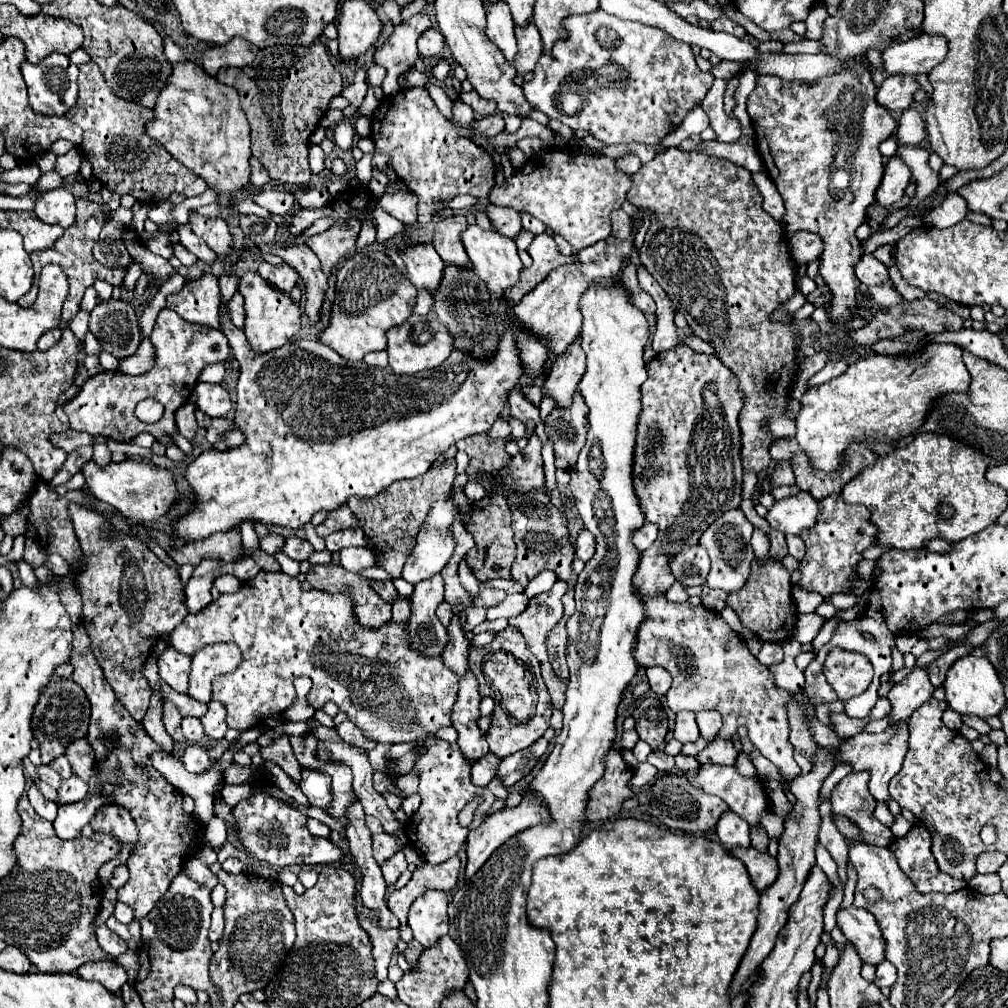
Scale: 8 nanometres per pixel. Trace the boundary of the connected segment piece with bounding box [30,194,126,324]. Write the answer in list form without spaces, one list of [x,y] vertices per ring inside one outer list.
[[[92,194],[92,202],[90,200],[76,200],[76,222],[64,230],[64,234],[56,240],[54,246],[46,248],[46,250],[40,250],[40,252],[32,252],[30,258],[32,258],[32,266],[34,266],[34,272],[40,276],[40,270],[46,266],[46,264],[58,264],[62,266],[62,270],[66,272],[68,276],[68,284],[70,284],[70,290],[68,290],[68,296],[66,296],[66,302],[62,306],[62,322],[70,322],[76,312],[80,310],[80,300],[84,296],[84,290],[96,280],[108,280],[110,284],[120,284],[124,274],[126,274],[126,268],[102,268],[96,258],[92,256],[92,248],[94,248],[94,242],[98,240],[98,234],[104,226],[104,216],[108,214],[108,208],[102,204],[102,198],[100,194]]]

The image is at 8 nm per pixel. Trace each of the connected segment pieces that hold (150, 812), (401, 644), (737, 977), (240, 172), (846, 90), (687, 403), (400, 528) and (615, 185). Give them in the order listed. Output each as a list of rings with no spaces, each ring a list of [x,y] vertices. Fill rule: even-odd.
[[[74,624],[74,648],[70,654],[70,664],[74,666],[72,680],[82,686],[86,692],[92,718],[88,730],[88,742],[96,752],[96,764],[100,770],[100,778],[104,780],[104,792],[114,796],[114,804],[128,806],[140,840],[134,846],[132,856],[128,858],[130,880],[126,886],[118,890],[118,900],[128,904],[134,910],[134,918],[142,920],[166,894],[170,882],[180,874],[182,862],[188,854],[196,854],[202,848],[202,824],[190,816],[182,814],[182,794],[174,792],[174,786],[162,778],[154,768],[150,768],[150,754],[160,750],[158,744],[140,728],[140,724],[128,714],[128,710],[118,702],[112,686],[104,678],[102,666],[96,662],[90,650],[90,638],[82,624]],[[142,770],[150,770],[150,776],[142,778]]]
[[[260,570],[254,578],[246,580],[238,592],[234,592],[234,594],[222,594],[218,600],[210,602],[210,606],[206,606],[206,610],[198,612],[198,614],[188,614],[188,616],[172,630],[172,644],[176,646],[176,650],[180,650],[180,652],[184,652],[184,654],[190,654],[190,656],[194,656],[194,654],[196,654],[202,646],[206,646],[206,644],[214,644],[214,642],[234,642],[234,644],[238,644],[238,648],[242,650],[242,666],[240,666],[234,674],[226,674],[226,676],[222,676],[222,678],[216,678],[214,684],[212,684],[212,698],[218,700],[218,702],[222,702],[222,704],[226,706],[226,710],[228,710],[226,722],[228,722],[228,728],[232,728],[232,730],[244,732],[244,730],[248,730],[248,728],[252,728],[252,726],[264,722],[266,718],[272,718],[274,714],[282,714],[282,712],[296,700],[294,678],[298,678],[298,676],[310,676],[310,678],[312,678],[312,690],[308,692],[306,700],[308,700],[308,704],[310,704],[314,710],[322,710],[322,706],[330,700],[330,702],[334,702],[342,712],[346,712],[348,720],[354,722],[354,724],[366,734],[366,738],[370,738],[372,742],[386,744],[386,742],[392,742],[390,738],[404,738],[402,742],[416,742],[410,752],[416,756],[416,758],[414,758],[414,768],[412,768],[412,772],[420,778],[418,794],[422,796],[422,804],[420,804],[418,812],[408,818],[406,836],[408,836],[410,844],[412,844],[416,850],[420,850],[420,852],[424,854],[426,862],[432,864],[432,866],[436,866],[436,864],[442,864],[442,862],[446,862],[448,858],[456,856],[456,854],[460,852],[462,844],[466,842],[466,836],[468,836],[470,830],[458,824],[458,812],[466,806],[466,802],[470,802],[476,794],[484,796],[484,804],[482,804],[478,810],[484,810],[484,812],[488,814],[496,798],[494,798],[494,794],[492,794],[486,786],[476,786],[476,784],[472,782],[470,770],[472,770],[474,762],[470,762],[470,760],[460,752],[460,746],[436,738],[436,732],[438,732],[438,730],[452,726],[450,714],[452,714],[452,706],[454,706],[454,702],[456,702],[456,698],[458,698],[458,674],[454,674],[454,670],[450,670],[450,668],[442,662],[442,656],[424,656],[424,654],[420,654],[418,650],[414,650],[414,648],[410,646],[410,636],[406,634],[406,632],[408,632],[408,626],[406,626],[406,624],[408,624],[408,622],[388,622],[388,624],[382,624],[380,628],[362,626],[362,624],[358,622],[356,614],[354,614],[354,600],[352,600],[348,594],[342,594],[342,592],[330,594],[330,592],[316,590],[316,588],[302,590],[298,578],[292,578],[292,576],[288,576],[286,572],[282,572],[282,570],[280,570],[280,572],[264,572],[264,570]]]
[[[822,750],[822,758],[818,758],[818,766],[812,766],[812,770],[806,776],[798,776],[798,778],[794,778],[790,782],[790,792],[796,796],[796,804],[794,804],[794,810],[790,812],[790,816],[786,818],[784,834],[778,840],[778,866],[780,866],[780,874],[778,874],[776,882],[770,888],[766,888],[762,892],[762,896],[760,896],[758,928],[756,928],[756,932],[754,932],[754,936],[750,940],[750,946],[748,946],[748,950],[746,950],[746,954],[744,954],[736,974],[734,974],[734,980],[732,980],[732,986],[730,986],[730,1000],[734,1000],[742,992],[742,986],[748,982],[748,978],[758,972],[760,964],[774,950],[776,938],[778,938],[782,926],[786,924],[788,910],[798,900],[798,894],[802,892],[802,886],[808,880],[810,870],[816,864],[814,846],[816,846],[816,840],[818,840],[818,826],[820,826],[818,792],[820,792],[820,786],[822,786],[824,778],[832,772],[834,766],[836,766],[836,762],[830,758],[830,754],[826,754],[826,750]]]
[[[190,60],[170,66],[172,74],[156,98],[154,118],[146,122],[146,134],[204,178],[208,188],[218,192],[218,206],[230,208],[234,206],[232,192],[246,190],[250,182],[250,124],[240,108],[240,96],[232,86],[218,82]]]
[[[856,66],[854,70],[846,74],[838,74],[836,78],[822,78],[822,82],[816,82],[816,86],[802,86],[800,82],[778,82],[778,78],[758,78],[756,88],[748,96],[748,114],[752,118],[752,128],[756,134],[756,146],[762,156],[762,164],[776,184],[780,196],[784,198],[786,216],[784,226],[788,238],[795,231],[807,230],[820,234],[824,240],[824,252],[820,254],[820,276],[824,278],[828,290],[830,290],[830,310],[828,318],[834,328],[840,330],[840,338],[832,344],[832,348],[826,348],[822,352],[816,352],[814,356],[806,358],[798,370],[798,378],[794,378],[794,398],[800,400],[806,392],[806,382],[812,374],[824,368],[824,364],[834,358],[834,354],[848,358],[852,354],[858,356],[858,344],[852,340],[854,328],[848,326],[848,320],[854,318],[856,302],[856,290],[860,286],[858,278],[854,276],[854,266],[860,262],[860,242],[854,234],[854,230],[864,222],[866,208],[874,202],[876,188],[880,186],[882,174],[884,174],[884,162],[882,154],[878,152],[878,144],[886,140],[894,128],[896,120],[890,116],[890,112],[876,104],[876,86],[872,82],[872,76],[864,66]]]
[[[676,346],[670,350],[664,350],[660,354],[654,356],[652,362],[646,364],[648,370],[648,380],[640,386],[640,394],[642,394],[642,412],[638,418],[638,430],[636,430],[636,450],[634,450],[634,466],[632,466],[632,480],[634,480],[634,492],[640,500],[640,508],[644,512],[644,518],[648,522],[658,524],[658,538],[656,542],[642,552],[640,556],[640,564],[638,564],[638,572],[634,574],[634,588],[636,594],[642,598],[642,602],[646,602],[646,598],[654,598],[654,596],[664,596],[666,590],[676,582],[676,576],[670,570],[670,560],[674,554],[682,552],[684,548],[692,548],[698,546],[698,540],[702,536],[702,532],[716,520],[720,518],[724,512],[738,508],[740,504],[740,492],[742,492],[742,462],[740,462],[740,428],[738,428],[738,414],[742,410],[742,394],[738,394],[738,380],[734,378],[734,374],[730,374],[730,370],[726,370],[726,366],[722,366],[722,362],[718,362],[716,356],[712,354],[700,354],[694,352],[686,346]]]
[[[444,460],[438,468],[430,468],[426,474],[406,480],[406,482],[394,482],[382,494],[376,494],[374,498],[350,498],[348,506],[362,522],[364,532],[374,540],[374,544],[384,552],[384,558],[378,560],[378,566],[388,570],[394,578],[400,576],[404,568],[404,560],[408,558],[408,552],[414,548],[414,538],[424,522],[424,516],[428,514],[434,500],[444,498],[456,478],[456,460]]]
[[[550,146],[516,170],[512,182],[494,186],[488,200],[498,206],[512,206],[518,212],[530,212],[554,234],[566,238],[574,250],[582,250],[610,236],[610,212],[622,206],[630,188],[632,176],[622,172],[614,158]]]

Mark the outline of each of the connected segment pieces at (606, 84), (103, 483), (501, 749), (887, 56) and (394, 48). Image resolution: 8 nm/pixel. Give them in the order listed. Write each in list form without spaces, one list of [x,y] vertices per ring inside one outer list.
[[[604,10],[568,16],[562,20],[562,26],[568,36],[558,40],[550,54],[540,56],[534,68],[534,78],[522,84],[524,96],[548,118],[560,120],[572,130],[590,130],[592,136],[604,144],[658,144],[670,130],[680,126],[694,106],[702,102],[714,82],[714,76],[700,72],[700,68],[696,74],[696,60],[690,46],[670,38],[658,28],[614,18]]]
[[[124,460],[120,464],[106,464],[106,466],[98,466],[96,462],[86,462],[82,466],[82,474],[86,478],[86,488],[90,488],[90,492],[100,498],[102,502],[112,504],[114,508],[118,508],[124,516],[146,524],[152,522],[156,518],[160,518],[162,514],[168,512],[172,500],[178,496],[174,480],[172,480],[172,472],[170,470],[162,470],[156,468],[148,462],[142,460]]]
[[[538,704],[538,712],[540,712],[540,718],[536,714],[534,720],[528,720],[528,722],[518,724],[518,726],[516,724],[510,726],[506,712],[496,712],[492,726],[486,734],[486,740],[490,744],[490,752],[496,754],[498,758],[506,758],[506,756],[534,744],[548,728],[552,706],[550,704]]]
[[[920,34],[908,42],[894,44],[882,52],[886,76],[928,74],[946,56],[946,40]]]
[[[420,12],[410,20],[398,24],[392,36],[384,42],[384,46],[374,52],[374,62],[388,70],[388,76],[384,78],[382,84],[384,94],[394,94],[398,90],[398,74],[402,74],[418,60],[416,40],[430,26],[432,26],[430,16],[426,12]]]

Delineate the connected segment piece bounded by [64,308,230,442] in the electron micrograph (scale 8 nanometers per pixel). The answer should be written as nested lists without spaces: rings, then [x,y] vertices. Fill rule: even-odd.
[[[164,308],[158,314],[150,342],[154,344],[154,350],[156,350],[156,364],[144,376],[128,376],[116,370],[116,372],[100,372],[86,380],[86,384],[80,388],[76,398],[72,398],[64,406],[64,412],[70,418],[70,428],[88,432],[92,436],[100,434],[104,438],[118,440],[118,442],[130,442],[140,432],[150,432],[160,442],[170,440],[170,436],[176,432],[174,412],[194,392],[194,386],[198,382],[202,368],[206,364],[226,360],[230,356],[230,346],[222,330],[186,322],[170,308]],[[144,398],[154,398],[160,404],[164,404],[166,410],[160,422],[146,424],[136,418],[134,408]]]

